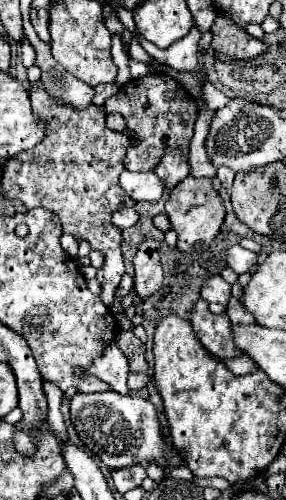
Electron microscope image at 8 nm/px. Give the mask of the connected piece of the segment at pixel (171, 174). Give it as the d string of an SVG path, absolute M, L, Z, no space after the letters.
M166 150L162 162L156 166L154 172L158 178L162 178L164 190L170 192L172 186L182 182L182 178L190 174L190 164L188 164L188 158L182 156L180 150Z

